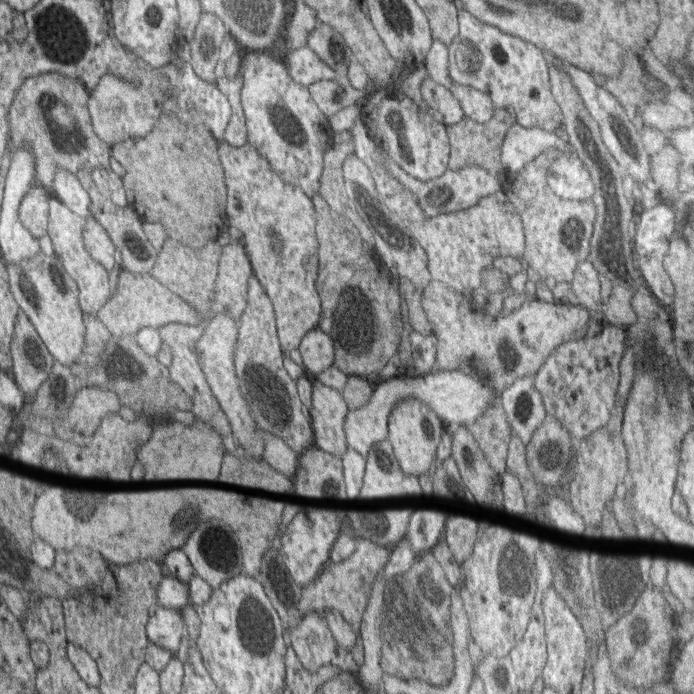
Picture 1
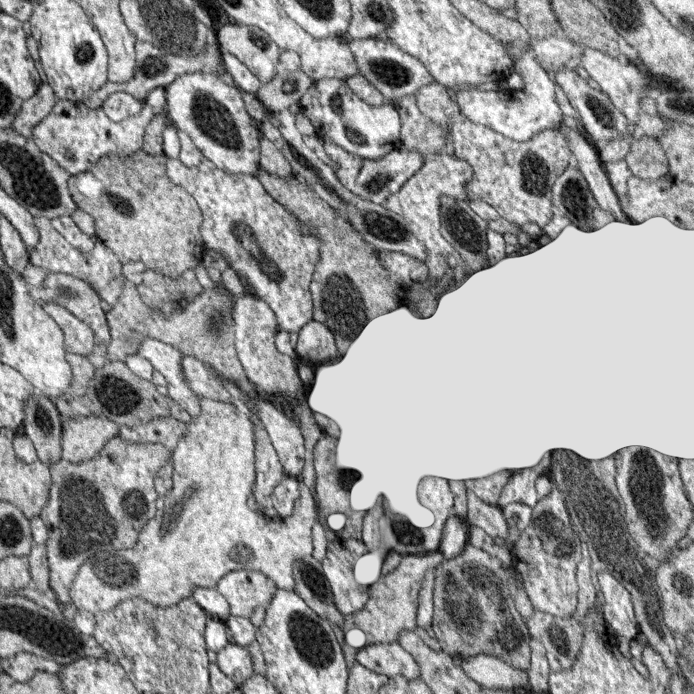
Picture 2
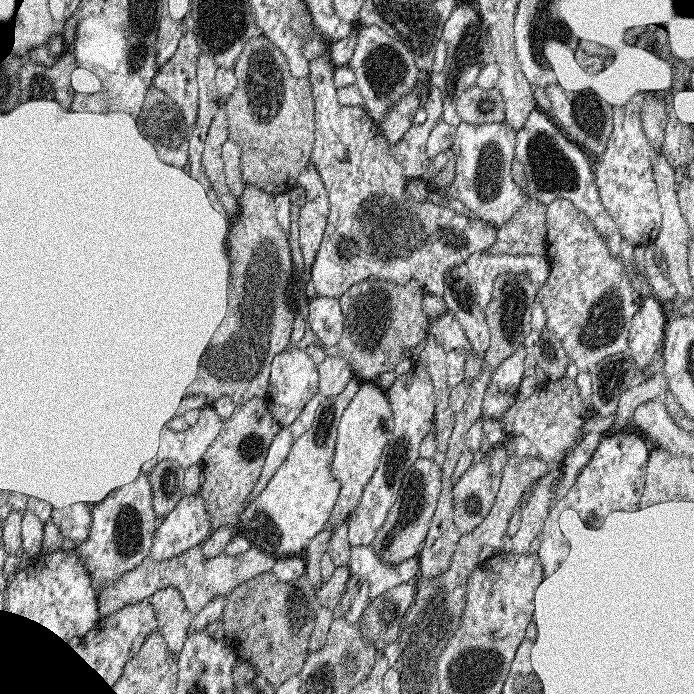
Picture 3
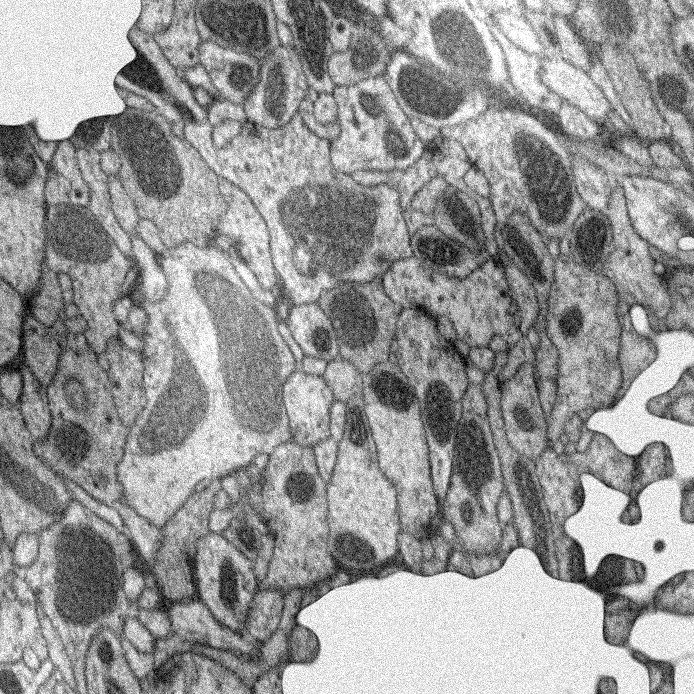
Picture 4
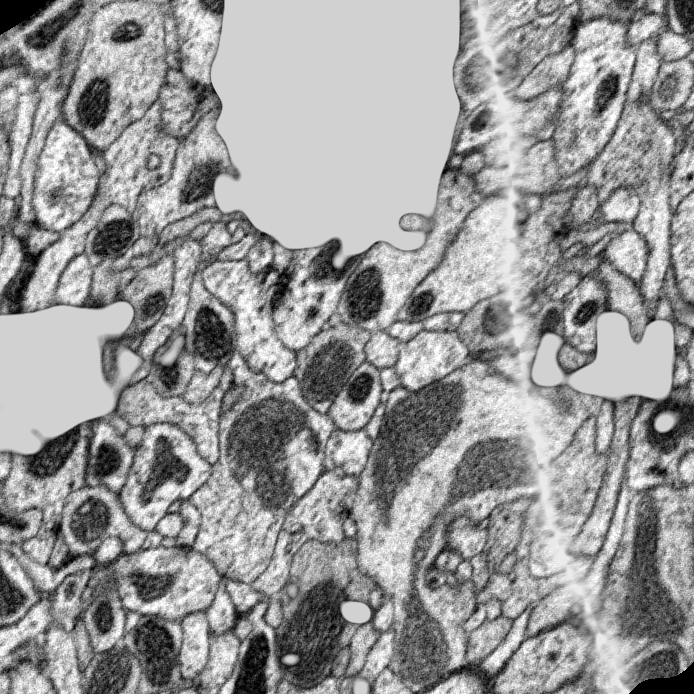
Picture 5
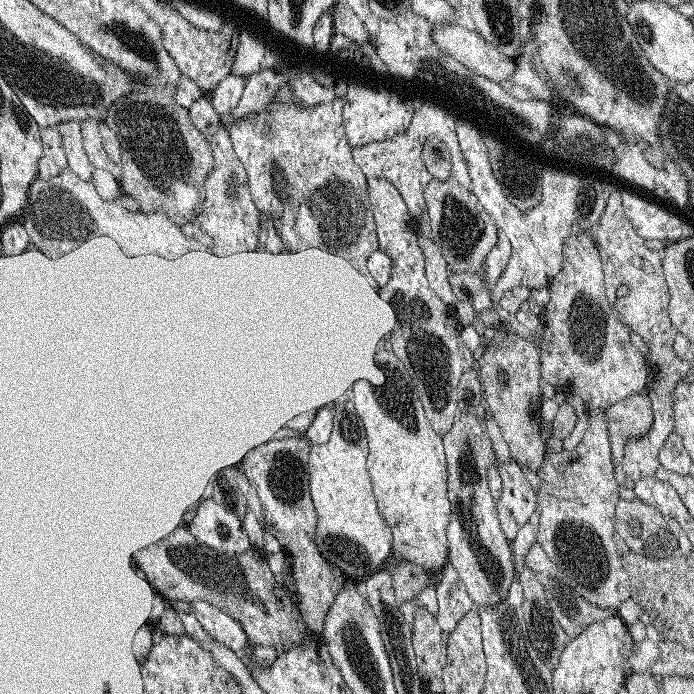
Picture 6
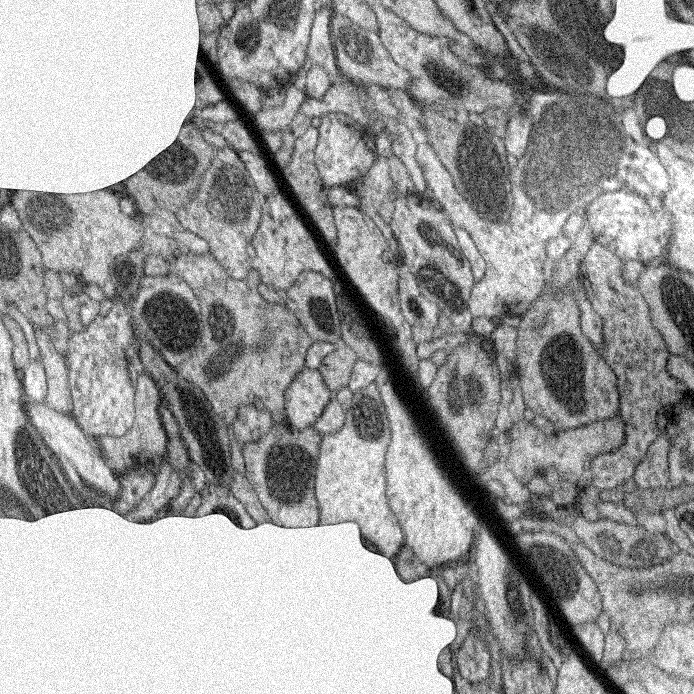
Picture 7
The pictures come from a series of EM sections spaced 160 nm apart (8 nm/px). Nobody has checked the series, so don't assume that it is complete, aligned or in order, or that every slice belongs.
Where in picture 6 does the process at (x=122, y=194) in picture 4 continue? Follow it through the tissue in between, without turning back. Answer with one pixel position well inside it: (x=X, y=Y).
(x=91, y=131)

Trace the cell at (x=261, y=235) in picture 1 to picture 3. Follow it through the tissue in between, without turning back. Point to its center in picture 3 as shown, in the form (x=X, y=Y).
(x=374, y=229)

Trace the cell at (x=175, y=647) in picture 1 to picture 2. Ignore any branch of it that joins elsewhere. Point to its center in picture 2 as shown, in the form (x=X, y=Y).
(x=236, y=662)

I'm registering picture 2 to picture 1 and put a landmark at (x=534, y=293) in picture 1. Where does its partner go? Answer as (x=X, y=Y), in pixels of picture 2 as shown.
(x=517, y=242)

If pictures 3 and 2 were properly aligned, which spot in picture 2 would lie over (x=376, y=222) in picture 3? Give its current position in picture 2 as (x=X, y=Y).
(x=289, y=233)

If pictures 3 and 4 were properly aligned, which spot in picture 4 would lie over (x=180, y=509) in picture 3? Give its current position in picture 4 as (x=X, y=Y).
(x=274, y=568)

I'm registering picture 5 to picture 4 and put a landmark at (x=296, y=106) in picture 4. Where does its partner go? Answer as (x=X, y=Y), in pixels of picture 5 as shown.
(x=186, y=542)

